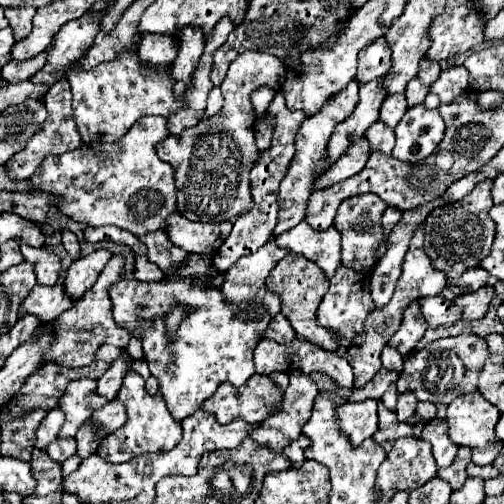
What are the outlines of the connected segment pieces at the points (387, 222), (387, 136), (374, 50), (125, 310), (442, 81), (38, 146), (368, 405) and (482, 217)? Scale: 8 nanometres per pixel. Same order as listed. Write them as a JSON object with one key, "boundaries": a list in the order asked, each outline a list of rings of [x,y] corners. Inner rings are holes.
{"boundaries":[[[[389,207],[387,211],[385,211],[385,215],[383,215],[383,229],[385,229],[385,237],[391,233],[391,229],[399,223],[399,219],[401,219],[401,211],[399,209],[393,209],[393,207]]],[[[375,121],[367,133],[365,133],[367,141],[371,143],[371,151],[381,151],[381,153],[391,153],[393,145],[395,145],[395,131],[389,129],[383,121]]],[[[381,37],[381,41],[373,41],[373,45],[361,51],[359,67],[357,67],[359,85],[365,85],[367,81],[373,81],[377,77],[383,77],[389,71],[389,65],[391,65],[389,45],[385,45],[385,37]]],[[[121,279],[109,289],[109,297],[115,321],[141,339],[151,375],[159,381],[161,395],[177,421],[193,415],[221,383],[239,387],[255,373],[253,349],[271,321],[265,305],[233,305],[225,301],[221,289],[205,289],[191,285],[191,281],[173,279],[151,283]],[[179,305],[187,309],[187,317],[173,333],[169,333],[165,317]]],[[[449,67],[449,69],[441,71],[439,79],[431,85],[431,91],[437,93],[443,103],[449,103],[457,95],[469,91],[467,77],[469,77],[469,73],[465,67]]],[[[67,79],[57,81],[47,93],[45,93],[45,107],[49,117],[45,119],[45,125],[41,125],[41,129],[29,139],[29,145],[25,145],[25,149],[21,153],[15,153],[11,157],[11,161],[5,165],[9,171],[9,177],[13,179],[27,179],[31,177],[41,161],[49,155],[49,153],[67,153],[73,149],[79,149],[83,145],[81,135],[77,133],[77,125],[73,121],[73,109],[71,109],[71,87],[67,83]]],[[[367,399],[361,403],[343,403],[337,407],[337,419],[353,447],[359,447],[377,431],[377,401]]],[[[481,181],[469,195],[463,199],[449,203],[445,207],[435,209],[425,221],[425,253],[429,255],[435,269],[445,271],[449,281],[463,275],[469,267],[477,267],[481,259],[485,259],[491,251],[491,243],[495,237],[495,223],[489,217],[489,209],[493,207],[491,197],[493,181]]]]}

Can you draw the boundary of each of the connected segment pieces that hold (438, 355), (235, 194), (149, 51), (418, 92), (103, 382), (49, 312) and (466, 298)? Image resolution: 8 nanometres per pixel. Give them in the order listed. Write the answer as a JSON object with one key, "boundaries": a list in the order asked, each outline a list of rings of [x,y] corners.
{"boundaries":[[[[461,333],[457,337],[437,339],[413,355],[405,357],[405,367],[397,379],[397,393],[415,393],[419,401],[449,405],[455,397],[473,393],[479,389],[479,373],[485,361],[491,357],[491,351],[485,339],[473,333]]],[[[245,51],[229,67],[221,91],[225,103],[221,111],[195,127],[185,129],[181,135],[169,135],[157,145],[157,157],[173,165],[173,177],[177,185],[177,213],[189,221],[213,223],[235,221],[247,211],[251,197],[249,173],[253,161],[257,161],[257,145],[253,137],[255,113],[251,105],[251,91],[261,85],[279,89],[285,81],[285,67],[269,53]]],[[[145,35],[139,45],[139,57],[141,61],[149,61],[155,67],[171,65],[177,57],[179,43],[173,37],[165,35]]],[[[415,77],[413,81],[409,81],[407,91],[405,91],[405,97],[407,97],[409,107],[415,107],[415,105],[423,103],[423,99],[425,99],[425,95],[427,95],[427,93],[429,93],[429,87],[427,87],[427,85],[423,85],[417,77]]],[[[127,353],[121,355],[119,359],[115,359],[111,363],[111,367],[107,369],[107,373],[97,381],[97,393],[101,397],[105,397],[107,401],[113,401],[117,397],[117,389],[121,387],[121,379],[129,371],[127,369],[127,359],[129,359]]],[[[35,285],[29,297],[25,297],[25,301],[21,303],[21,309],[17,315],[19,317],[35,315],[39,323],[51,323],[71,307],[73,307],[73,301],[65,295],[63,285],[53,285],[53,287]]],[[[481,287],[479,291],[461,295],[455,299],[455,303],[463,309],[463,319],[471,321],[471,319],[483,319],[485,313],[489,311],[489,303],[495,295],[493,287]]]]}

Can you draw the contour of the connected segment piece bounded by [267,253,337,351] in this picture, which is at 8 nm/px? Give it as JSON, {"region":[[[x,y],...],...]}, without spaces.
{"region":[[[295,253],[287,255],[283,261],[279,261],[275,265],[271,275],[267,277],[267,287],[281,297],[281,301],[283,301],[281,313],[291,321],[291,327],[295,329],[295,333],[299,337],[313,341],[315,345],[321,345],[323,349],[329,349],[329,351],[333,351],[337,347],[337,337],[333,337],[331,331],[319,327],[317,319],[315,319],[317,307],[329,289],[329,281],[313,261],[305,259],[303,255],[295,255]]]}

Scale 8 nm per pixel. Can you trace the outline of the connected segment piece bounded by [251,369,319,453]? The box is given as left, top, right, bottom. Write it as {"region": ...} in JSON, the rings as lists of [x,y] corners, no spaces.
{"region":[[[295,369],[289,375],[289,387],[285,389],[285,399],[283,399],[283,407],[279,413],[267,417],[253,433],[251,437],[281,453],[289,441],[295,441],[301,435],[303,425],[309,421],[311,417],[311,409],[313,409],[313,399],[317,397],[317,383],[301,373],[299,369]]]}

